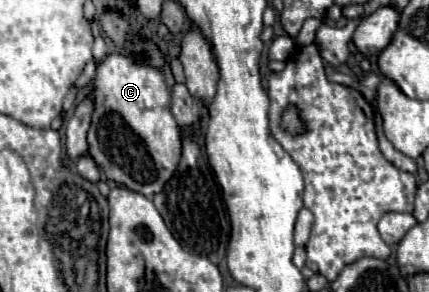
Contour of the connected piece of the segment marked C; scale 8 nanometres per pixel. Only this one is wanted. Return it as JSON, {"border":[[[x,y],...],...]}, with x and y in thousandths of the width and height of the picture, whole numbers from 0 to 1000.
{"border":[[[254,188],[226,223],[217,318],[221,380],[203,455],[212,538],[254,620],[352,682],[403,606],[422,545],[422,449],[394,380],[394,298],[375,236],[329,223],[296,188]]]}

